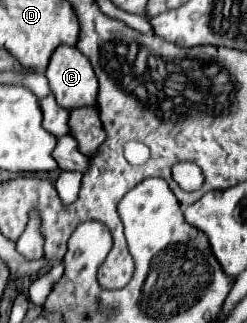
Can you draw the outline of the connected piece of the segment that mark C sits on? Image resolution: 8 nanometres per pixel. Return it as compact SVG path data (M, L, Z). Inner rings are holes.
M57 47L45 75L61 107L75 109L97 103L97 77L89 59L77 47Z

